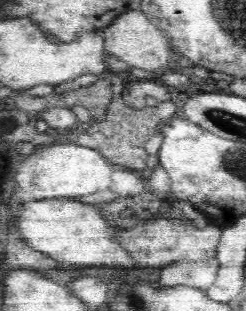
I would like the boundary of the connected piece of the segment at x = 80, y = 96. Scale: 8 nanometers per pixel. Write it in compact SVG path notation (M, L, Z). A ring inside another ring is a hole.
M106 74L101 75L89 86L65 91L62 94L53 91L47 96L31 96L24 93L17 96L17 106L31 115L35 115L41 108L70 109L73 106L83 106L89 110L91 122L95 123L102 123L106 119L111 102L113 102L113 90Z

